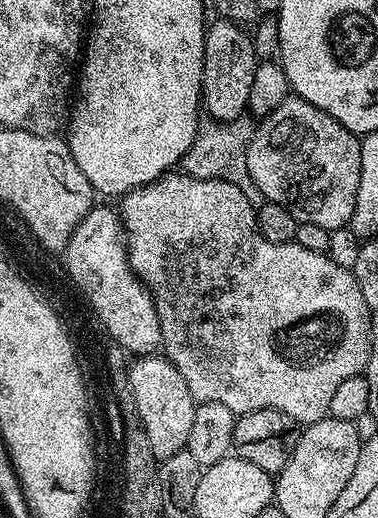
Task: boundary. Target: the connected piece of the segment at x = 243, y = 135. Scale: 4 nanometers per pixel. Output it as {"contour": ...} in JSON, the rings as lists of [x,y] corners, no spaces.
{"contour":[[[250,115],[237,117],[235,121],[199,120],[192,147],[188,147],[188,151],[182,156],[181,172],[196,179],[227,181],[240,187],[240,191],[244,191],[248,203],[252,203],[255,207],[263,204],[262,192],[260,187],[256,187],[248,171],[248,159],[246,158],[246,153],[250,150],[250,141],[254,138],[255,128],[255,118]]]}

